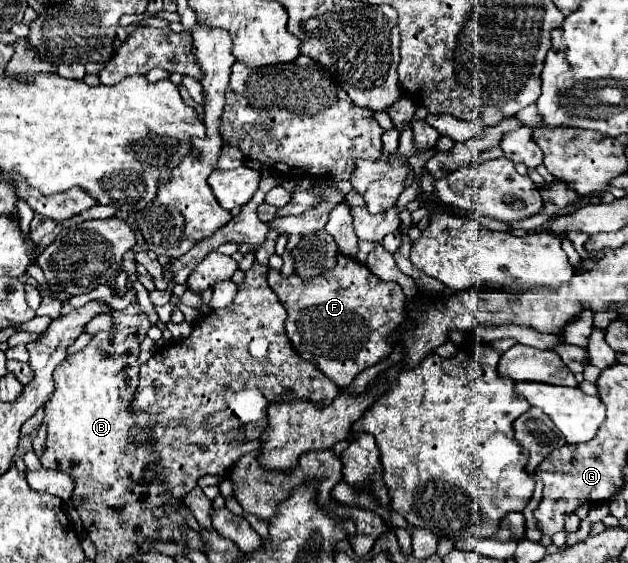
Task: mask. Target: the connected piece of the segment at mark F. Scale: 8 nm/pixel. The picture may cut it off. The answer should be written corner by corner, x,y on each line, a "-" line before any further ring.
347,255
337,257
333,269
323,269
311,279
301,279
297,273
283,277
281,271
269,269
269,287
287,311
285,333
293,349
317,365
339,389
349,387
363,369
385,361
393,351
395,333
405,323
407,297
401,287
381,281

